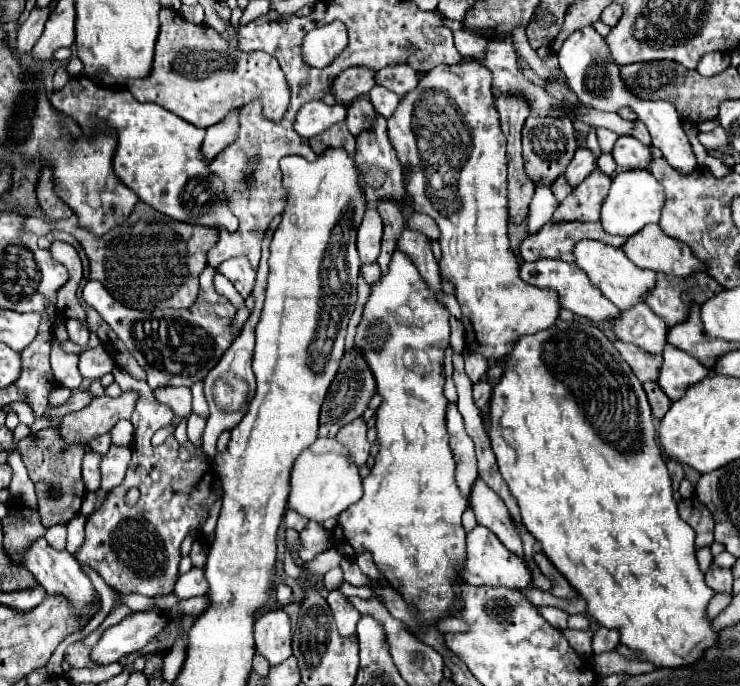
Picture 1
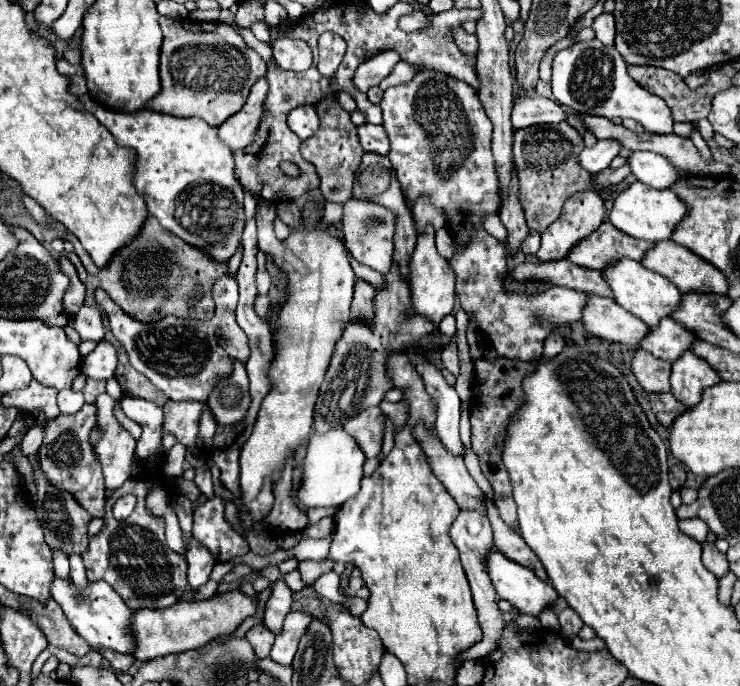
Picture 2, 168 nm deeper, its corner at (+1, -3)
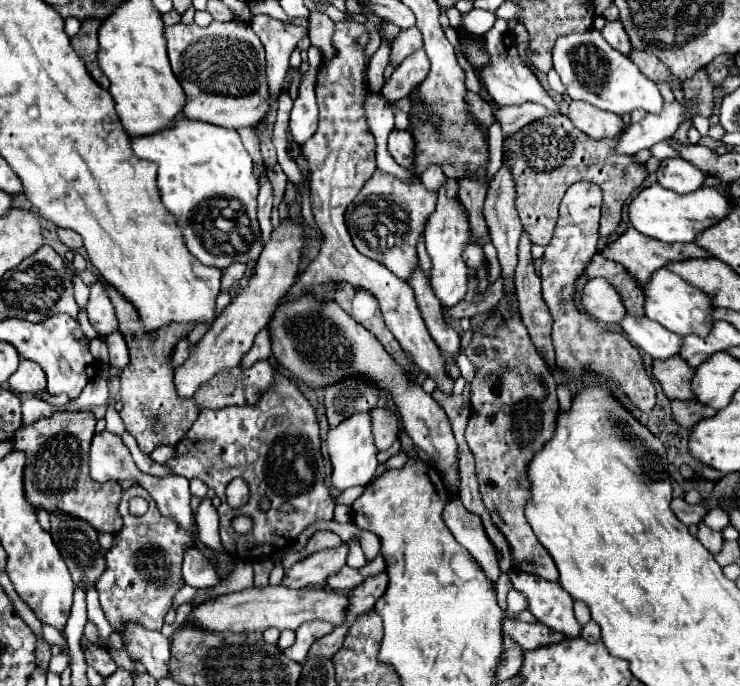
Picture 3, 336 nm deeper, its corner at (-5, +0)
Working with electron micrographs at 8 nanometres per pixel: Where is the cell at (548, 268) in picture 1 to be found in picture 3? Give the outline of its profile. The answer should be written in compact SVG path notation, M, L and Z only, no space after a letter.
M627 314L621 322L621 328L633 346L641 348L643 352L647 352L649 356L653 356L657 360L667 360L671 356L679 356L683 338L669 332L667 328L663 328L657 322L647 320L647 316L637 318L637 316Z

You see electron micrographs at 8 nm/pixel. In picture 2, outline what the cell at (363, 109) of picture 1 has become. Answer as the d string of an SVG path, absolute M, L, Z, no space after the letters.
M363 123L357 127L357 135L359 135L361 147L365 151L373 151L373 153L381 153L381 155L389 153L389 139L385 135L383 125Z

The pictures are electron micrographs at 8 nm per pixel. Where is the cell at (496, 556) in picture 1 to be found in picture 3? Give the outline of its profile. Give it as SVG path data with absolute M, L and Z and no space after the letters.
M509 570L509 578L513 588L527 596L529 610L539 622L553 628L555 632L565 634L567 638L581 636L581 624L573 614L573 598L567 596L567 592L563 592L557 582L515 570Z

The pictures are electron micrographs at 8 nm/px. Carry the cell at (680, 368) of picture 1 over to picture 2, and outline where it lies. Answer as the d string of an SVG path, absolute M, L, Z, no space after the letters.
M685 351L685 355L681 355L681 359L673 361L671 365L671 393L687 407L699 403L703 389L719 381L721 379L713 367L691 351Z

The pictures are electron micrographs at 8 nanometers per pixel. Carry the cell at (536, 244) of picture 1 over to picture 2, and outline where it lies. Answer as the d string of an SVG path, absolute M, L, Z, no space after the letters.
M603 221L597 231L581 239L581 243L575 243L573 251L569 251L565 259L587 269L601 269L621 257L641 261L649 247L653 247L653 243L633 239L617 231L609 221Z

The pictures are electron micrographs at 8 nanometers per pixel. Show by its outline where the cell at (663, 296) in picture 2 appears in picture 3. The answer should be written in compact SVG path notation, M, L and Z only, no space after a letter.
M661 268L653 274L653 278L643 286L645 288L645 316L665 326L669 332L675 332L679 336L707 336L711 332L711 324L715 324L715 318L711 316L711 296L707 296L703 290L687 284L681 276L669 272L667 268Z

